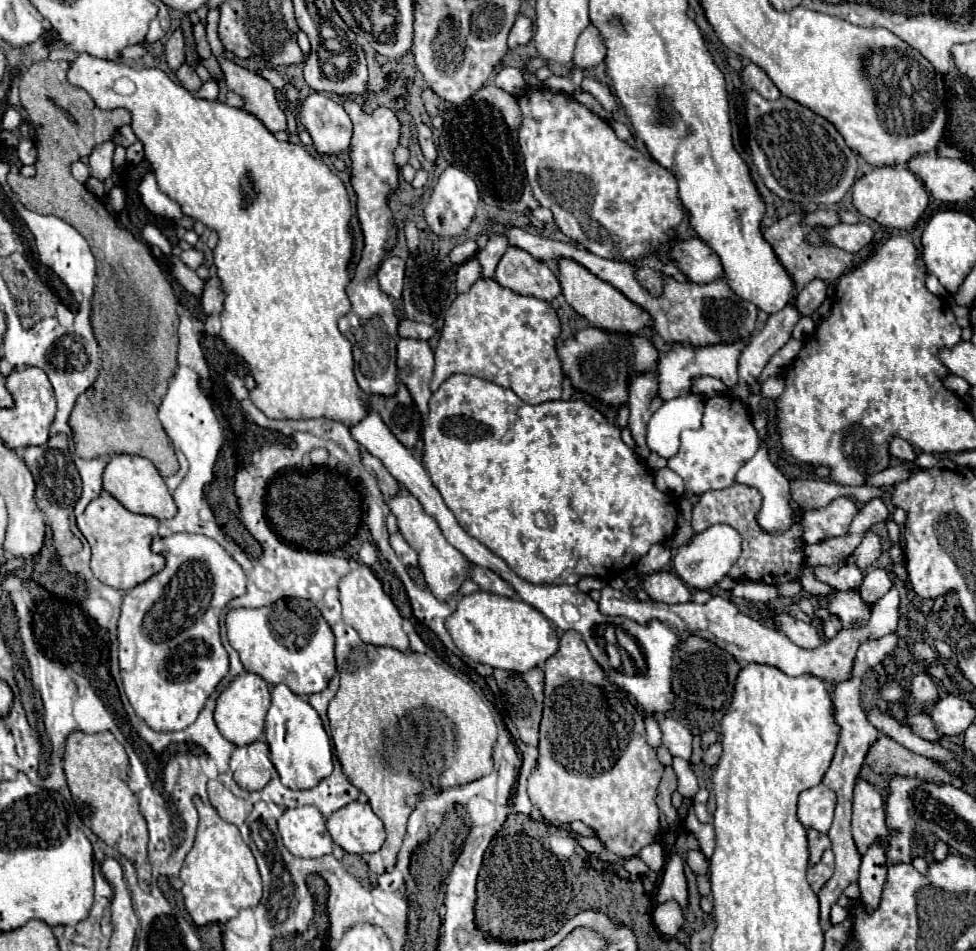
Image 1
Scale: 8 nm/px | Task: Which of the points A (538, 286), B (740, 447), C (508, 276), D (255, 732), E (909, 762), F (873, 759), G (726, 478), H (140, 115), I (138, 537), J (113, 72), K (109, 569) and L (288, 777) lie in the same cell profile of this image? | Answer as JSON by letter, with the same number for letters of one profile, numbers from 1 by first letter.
{"A":1,"B":2,"C":1,"D":3,"E":4,"F":4,"G":2,"H":5,"I":6,"J":5,"K":6,"L":7}

